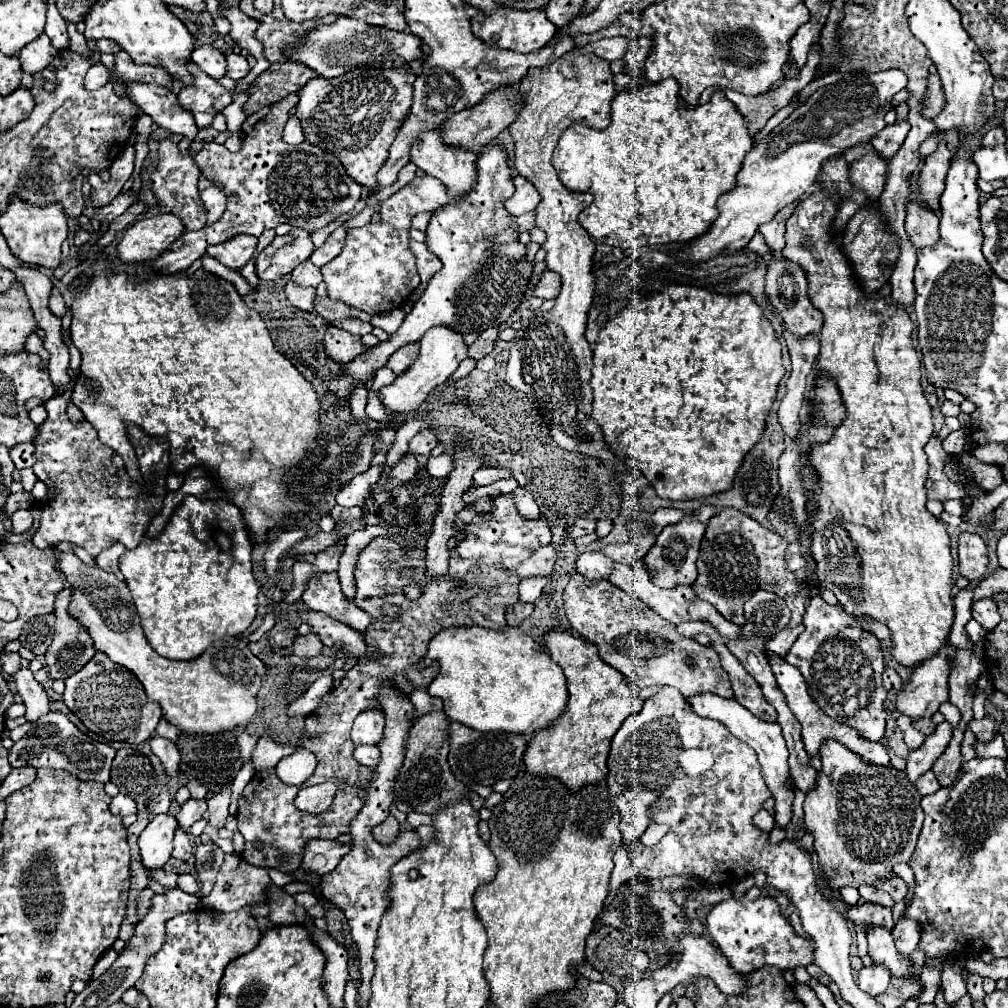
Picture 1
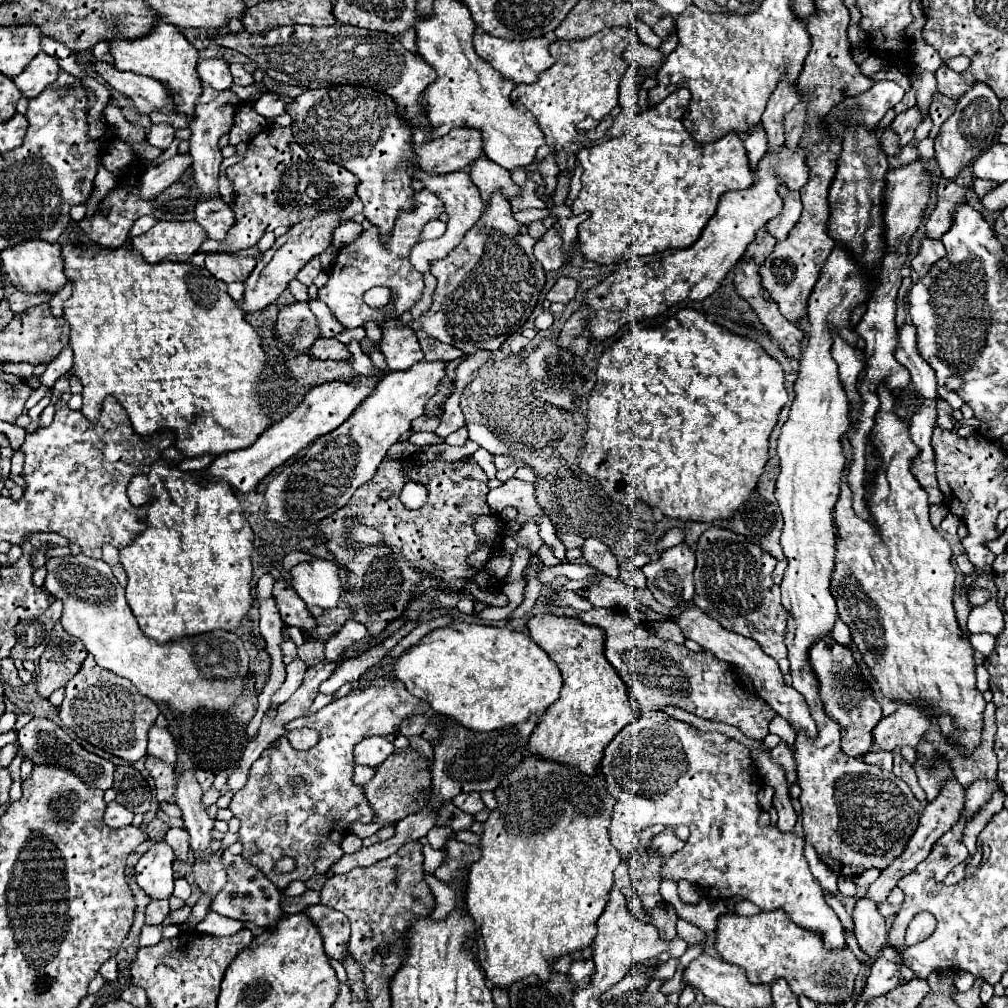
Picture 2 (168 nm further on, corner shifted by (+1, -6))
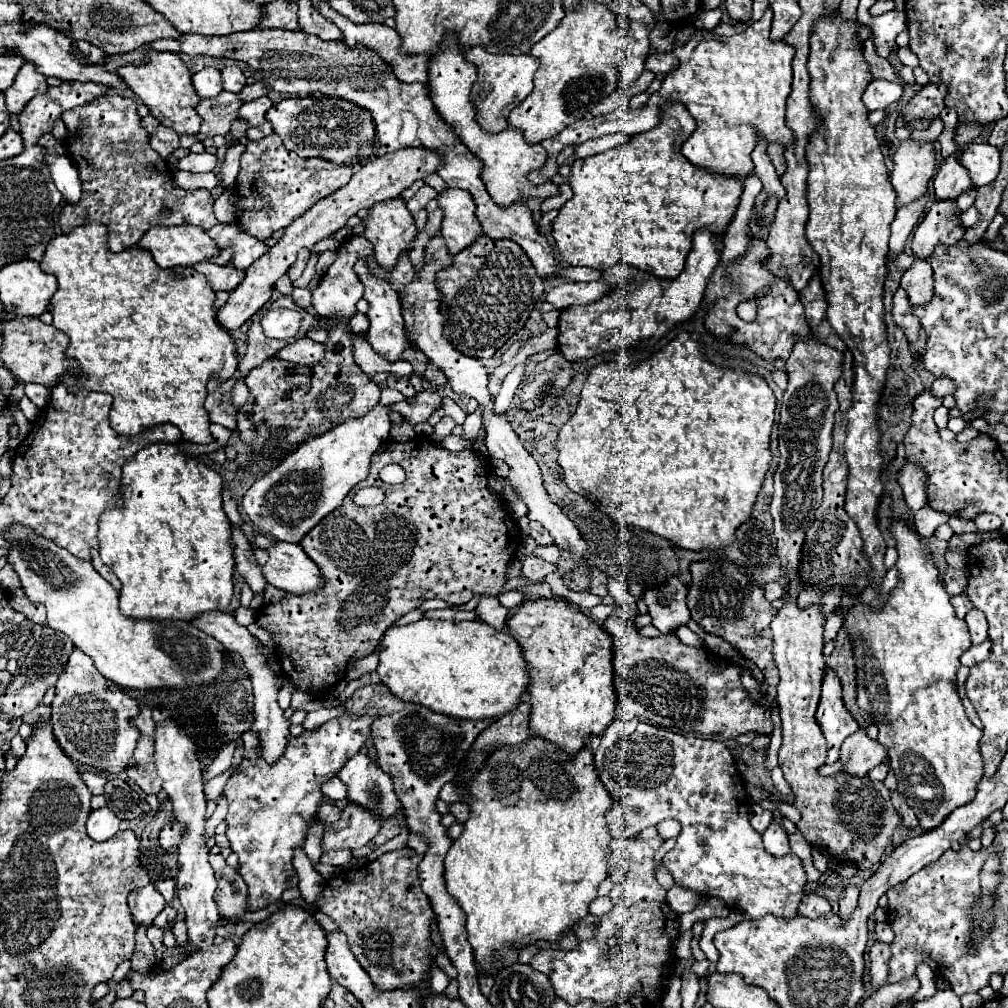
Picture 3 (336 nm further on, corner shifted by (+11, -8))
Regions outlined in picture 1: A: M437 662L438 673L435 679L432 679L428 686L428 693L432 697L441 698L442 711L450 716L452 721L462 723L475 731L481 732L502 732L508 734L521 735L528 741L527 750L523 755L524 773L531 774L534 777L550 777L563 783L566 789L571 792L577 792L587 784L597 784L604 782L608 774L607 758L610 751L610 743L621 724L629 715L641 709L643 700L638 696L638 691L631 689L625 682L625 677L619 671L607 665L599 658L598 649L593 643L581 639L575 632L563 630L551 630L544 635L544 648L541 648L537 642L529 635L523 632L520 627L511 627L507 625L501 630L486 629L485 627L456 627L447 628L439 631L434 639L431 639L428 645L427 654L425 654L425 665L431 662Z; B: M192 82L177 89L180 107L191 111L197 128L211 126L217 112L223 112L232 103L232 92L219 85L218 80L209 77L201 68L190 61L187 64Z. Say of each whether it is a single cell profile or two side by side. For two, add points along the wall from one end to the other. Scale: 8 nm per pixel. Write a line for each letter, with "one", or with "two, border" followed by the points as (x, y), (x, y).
A: two, border (544, 647), (550, 658), (563, 671), (568, 700), (558, 719), (539, 730), (529, 742)
B: one

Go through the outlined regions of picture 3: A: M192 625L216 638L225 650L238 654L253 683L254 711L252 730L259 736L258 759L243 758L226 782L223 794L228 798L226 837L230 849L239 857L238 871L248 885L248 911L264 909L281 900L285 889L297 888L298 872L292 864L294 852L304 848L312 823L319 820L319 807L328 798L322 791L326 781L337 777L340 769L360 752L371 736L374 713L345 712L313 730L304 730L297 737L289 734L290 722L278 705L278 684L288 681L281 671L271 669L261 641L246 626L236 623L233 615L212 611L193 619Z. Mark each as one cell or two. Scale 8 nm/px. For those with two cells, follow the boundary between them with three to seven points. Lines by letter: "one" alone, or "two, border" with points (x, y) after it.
A: two, border (289, 734), (286, 737), (283, 751), (274, 762), (268, 762), (263, 757), (260, 745)

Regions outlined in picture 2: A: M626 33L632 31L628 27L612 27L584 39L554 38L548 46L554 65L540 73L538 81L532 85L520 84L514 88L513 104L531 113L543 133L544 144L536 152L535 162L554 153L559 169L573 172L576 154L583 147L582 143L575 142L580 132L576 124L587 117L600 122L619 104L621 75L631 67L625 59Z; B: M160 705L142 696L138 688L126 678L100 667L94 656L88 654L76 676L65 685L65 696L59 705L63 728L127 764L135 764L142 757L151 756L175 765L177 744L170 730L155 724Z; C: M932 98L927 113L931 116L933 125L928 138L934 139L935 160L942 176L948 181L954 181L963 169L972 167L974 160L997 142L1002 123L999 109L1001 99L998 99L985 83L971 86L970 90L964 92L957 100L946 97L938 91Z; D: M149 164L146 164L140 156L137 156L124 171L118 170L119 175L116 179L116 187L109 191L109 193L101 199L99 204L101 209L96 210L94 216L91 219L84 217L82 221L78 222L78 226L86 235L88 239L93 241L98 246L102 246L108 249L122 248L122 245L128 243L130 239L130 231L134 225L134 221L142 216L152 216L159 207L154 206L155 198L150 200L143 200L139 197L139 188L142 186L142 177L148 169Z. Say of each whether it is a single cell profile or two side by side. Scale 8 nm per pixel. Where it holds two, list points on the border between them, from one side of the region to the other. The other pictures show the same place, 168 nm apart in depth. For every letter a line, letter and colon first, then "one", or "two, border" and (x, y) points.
A: one
B: two, border (154, 723), (147, 730), (147, 755)
C: two, border (957, 100), (953, 113), (939, 127), (934, 139)
D: one

